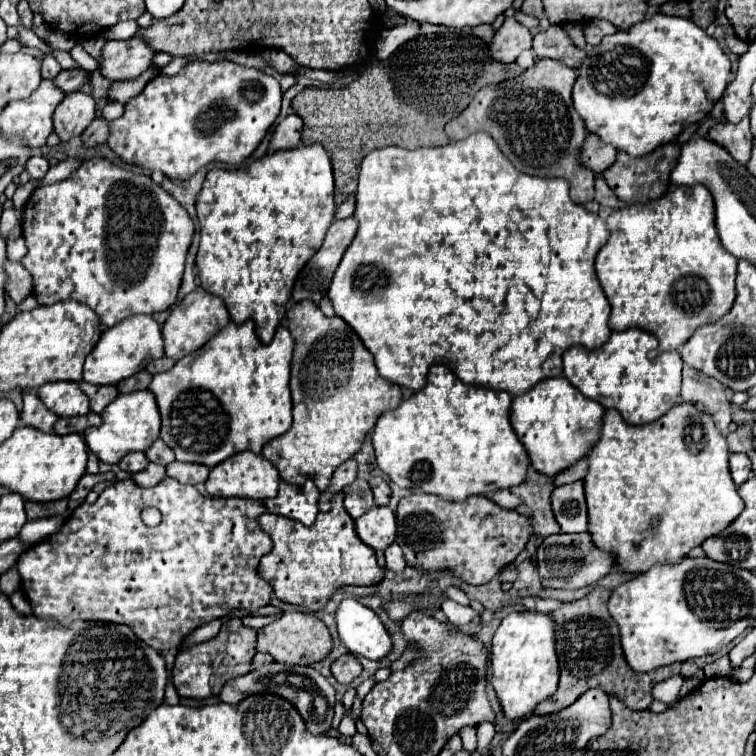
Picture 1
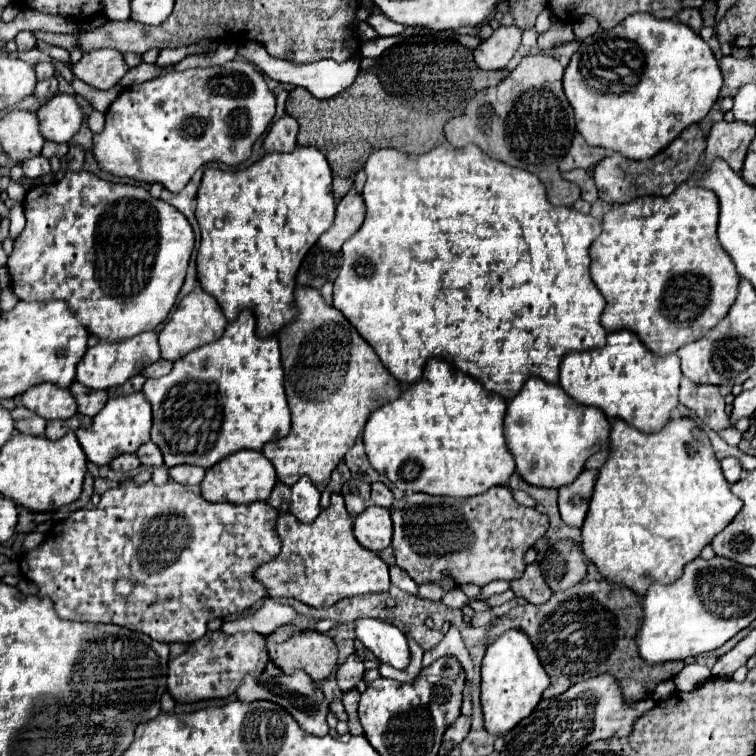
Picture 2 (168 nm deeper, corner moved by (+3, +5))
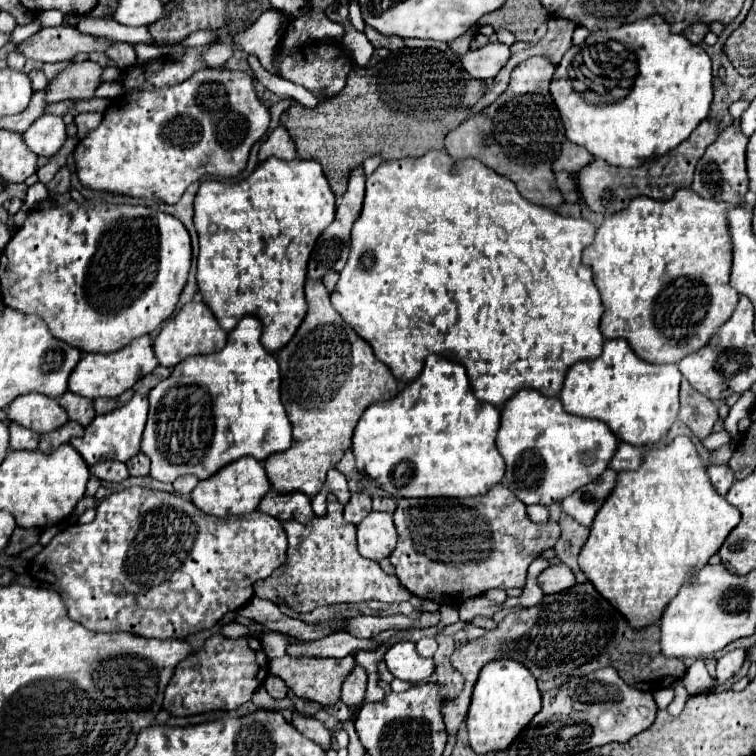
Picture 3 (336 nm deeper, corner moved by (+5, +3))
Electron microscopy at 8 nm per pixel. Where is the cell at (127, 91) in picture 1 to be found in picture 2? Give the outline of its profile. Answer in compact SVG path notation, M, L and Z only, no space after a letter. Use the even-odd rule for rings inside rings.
M75 77L71 86L76 95L85 98L99 112L105 112L111 106L111 102L119 96L119 92L123 90L121 86L115 86L115 88L109 88L109 90L97 90L97 88L91 88L91 86L87 86L85 82Z

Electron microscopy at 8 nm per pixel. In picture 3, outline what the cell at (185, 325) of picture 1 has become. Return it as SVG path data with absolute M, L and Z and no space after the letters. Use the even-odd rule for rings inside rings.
M189 302L163 326L163 330L159 332L159 336L153 342L153 350L155 350L155 356L159 358L161 366L173 368L187 356L219 352L225 346L225 342L227 342L227 332L221 330L217 318L209 310L209 306L205 302Z

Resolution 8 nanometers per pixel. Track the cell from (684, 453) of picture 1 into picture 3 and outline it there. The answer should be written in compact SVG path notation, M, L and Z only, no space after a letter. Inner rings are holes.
M677 436L661 448L647 448L637 470L621 470L609 500L597 512L589 538L579 552L579 566L597 592L607 598L635 628L649 626L661 618L663 608L679 592L689 570L701 568L717 554L729 532L739 524L739 510L713 490L707 466L703 464L695 444L687 436Z

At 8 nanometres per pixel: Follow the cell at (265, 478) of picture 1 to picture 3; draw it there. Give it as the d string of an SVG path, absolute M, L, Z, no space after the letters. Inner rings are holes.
M245 456L241 460L235 460L229 466L223 466L211 478L201 480L195 486L195 490L191 492L191 500L205 514L213 514L213 516L223 518L223 516L233 516L233 514L249 514L249 512L257 510L261 498L267 494L269 488L271 488L271 484L269 484L269 478L265 474L263 464L257 462L255 458Z

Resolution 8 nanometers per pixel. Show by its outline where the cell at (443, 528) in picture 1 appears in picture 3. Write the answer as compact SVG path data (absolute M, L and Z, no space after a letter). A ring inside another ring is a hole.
M501 484L493 486L485 496L465 500L401 498L397 502L397 510L393 512L393 522L399 540L389 560L395 566L395 576L399 582L419 598L455 608L461 606L467 598L479 596L491 588L523 588L529 564L539 556L539 552L553 548L561 532L557 522L533 522L525 512L525 504Z

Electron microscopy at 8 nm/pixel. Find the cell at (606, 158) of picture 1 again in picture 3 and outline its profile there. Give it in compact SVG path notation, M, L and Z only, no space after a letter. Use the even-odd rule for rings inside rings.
M569 140L563 142L563 148L561 148L561 156L553 162L553 170L555 172L571 172L571 174L577 174L583 166L587 166L589 162L593 162L593 154L589 154L583 146L577 146Z

